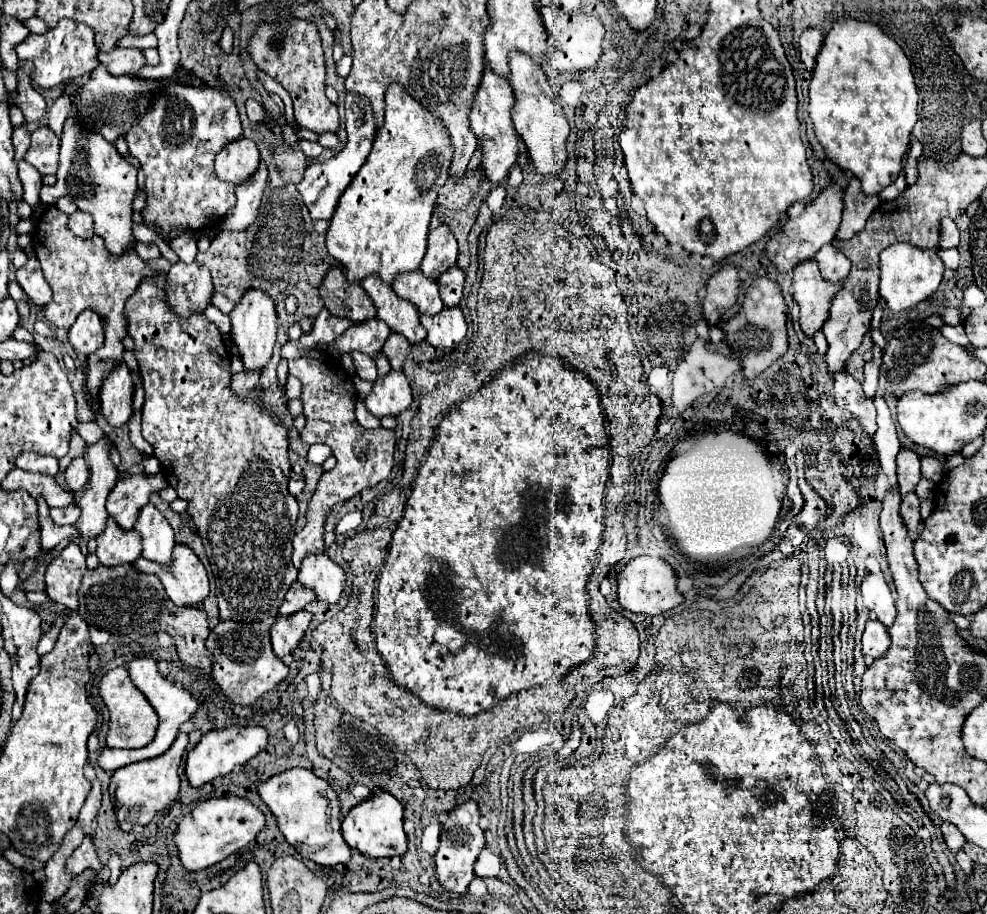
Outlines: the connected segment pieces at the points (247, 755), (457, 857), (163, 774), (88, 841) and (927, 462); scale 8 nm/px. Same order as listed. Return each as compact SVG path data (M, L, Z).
M232 724L232 726L226 726L226 728L210 730L200 738L196 748L192 748L188 752L188 758L186 758L188 782L196 788L204 786L206 782L232 772L234 766L246 764L250 758L254 758L258 752L262 752L266 748L266 744L268 744L268 730L264 726L256 726L256 724L254 726L238 726L238 724Z
M468 800L464 804L460 804L458 808L454 808L448 818L442 824L442 836L440 836L440 848L434 854L434 862L436 862L436 874L438 874L438 882L456 894L464 894L468 890L470 880L474 878L474 862L478 858L478 854L484 848L484 832L478 826L480 820L480 810L478 804L474 800Z
M180 732L178 738L174 740L172 748L168 748L168 752L164 752L152 760L128 764L114 772L112 782L110 782L110 796L114 800L120 828L124 832L132 832L132 828L136 824L146 826L158 812L162 812L166 806L170 806L174 802L174 798L178 796L178 790L180 790L178 766L180 766L186 746L188 746L188 734Z
M90 836L84 838L84 842L74 850L74 854L66 862L66 872L72 876L82 874L84 870L94 870L96 874L102 872L102 862L94 850L94 842Z
M924 456L922 458L922 476L924 478L928 478L932 482L940 482L942 476L944 476L942 468L944 468L944 464L938 458L934 458L934 456Z

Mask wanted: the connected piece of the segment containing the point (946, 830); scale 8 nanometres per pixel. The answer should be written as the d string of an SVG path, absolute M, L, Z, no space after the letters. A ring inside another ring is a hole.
M948 822L942 824L942 836L944 836L944 840L946 840L946 844L948 844L948 848L950 848L952 852L962 850L962 846L964 846L964 842L966 842L966 838L962 836L962 832L956 830L954 824L948 824Z

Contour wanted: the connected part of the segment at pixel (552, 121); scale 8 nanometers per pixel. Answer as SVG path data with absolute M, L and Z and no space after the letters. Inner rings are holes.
M512 50L510 52L510 86L516 96L516 104L512 108L512 122L516 132L526 144L526 150L534 162L534 168L542 174L558 174L566 164L566 138L570 126L566 122L562 106L554 106L556 94L550 86L546 72L540 64L532 60L530 54Z

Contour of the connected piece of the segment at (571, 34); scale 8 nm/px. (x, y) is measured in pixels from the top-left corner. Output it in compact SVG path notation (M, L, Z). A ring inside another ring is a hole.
M544 6L540 12L542 12L544 28L554 40L554 48L556 48L552 58L554 66L560 70L570 70L570 72L578 72L582 68L588 70L590 66L594 66L596 58L602 54L602 38L604 38L602 22L582 12L566 14L560 6Z

